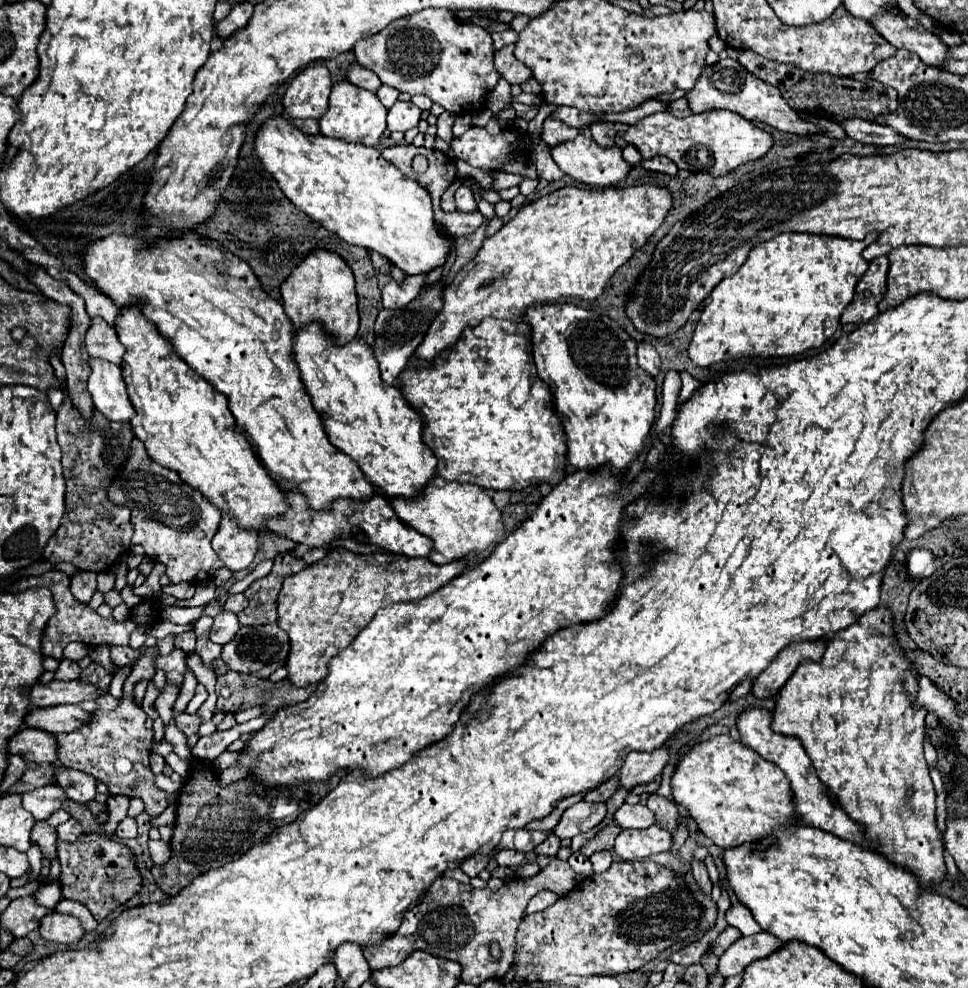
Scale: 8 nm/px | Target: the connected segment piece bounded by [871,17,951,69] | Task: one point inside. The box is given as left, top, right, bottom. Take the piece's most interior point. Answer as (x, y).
(907, 34)

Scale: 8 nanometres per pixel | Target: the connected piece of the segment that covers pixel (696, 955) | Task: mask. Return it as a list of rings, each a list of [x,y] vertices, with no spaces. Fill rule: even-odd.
[[[723,913],[717,917],[717,923],[713,929],[709,929],[701,939],[684,946],[677,953],[671,955],[671,961],[673,963],[679,963],[679,965],[691,965],[691,963],[700,963],[701,955],[704,955],[710,948],[711,943],[717,939],[717,935],[727,927],[727,921],[723,917]]]

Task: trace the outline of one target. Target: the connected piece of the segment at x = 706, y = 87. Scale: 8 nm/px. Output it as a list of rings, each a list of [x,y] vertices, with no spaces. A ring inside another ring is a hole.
[[[721,59],[715,65],[705,65],[703,73],[699,75],[695,87],[687,91],[685,95],[691,113],[703,113],[711,109],[729,109],[745,117],[747,121],[761,121],[767,123],[779,131],[785,133],[797,133],[797,135],[811,135],[823,131],[821,127],[799,119],[799,115],[789,109],[785,99],[779,95],[779,89],[761,81],[759,77],[753,77],[739,61],[735,59]]]

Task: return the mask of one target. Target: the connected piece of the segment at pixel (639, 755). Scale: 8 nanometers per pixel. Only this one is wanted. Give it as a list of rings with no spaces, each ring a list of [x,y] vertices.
[[[659,747],[647,753],[631,751],[619,769],[617,789],[631,789],[635,785],[651,783],[661,773],[667,759],[667,747]]]

